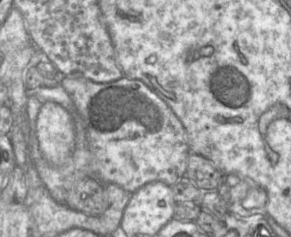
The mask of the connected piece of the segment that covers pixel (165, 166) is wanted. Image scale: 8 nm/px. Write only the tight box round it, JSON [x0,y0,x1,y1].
[60,76,190,193]

